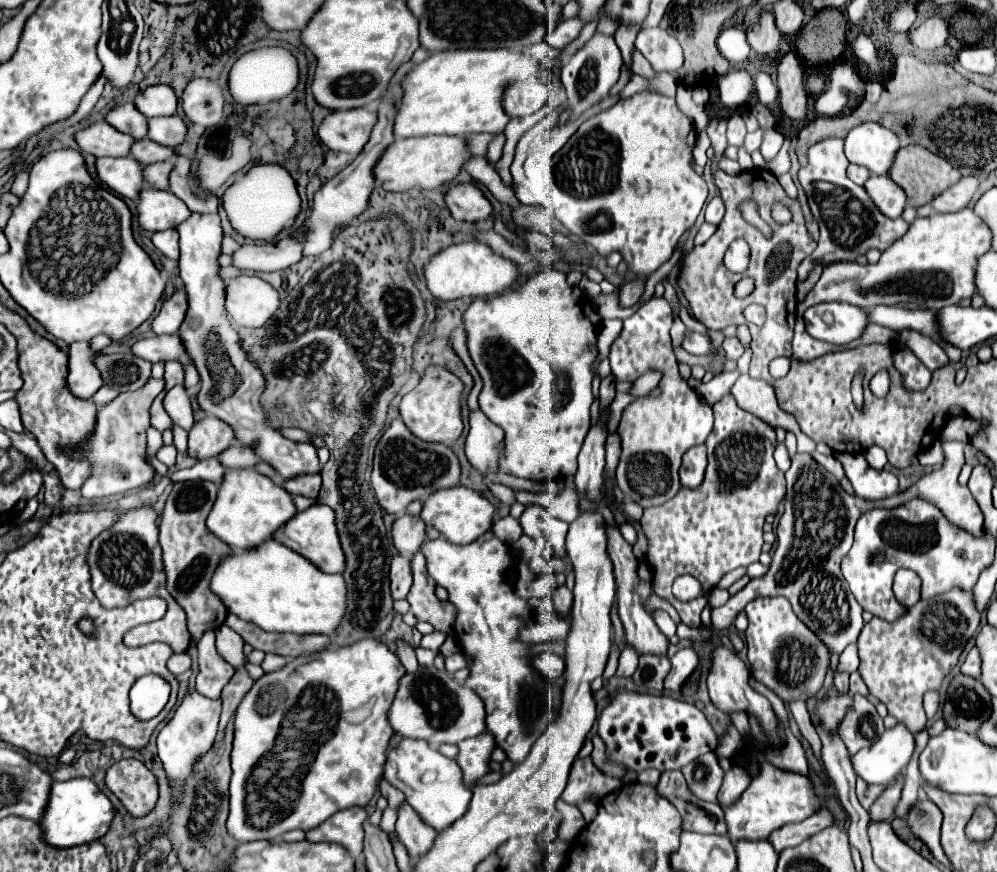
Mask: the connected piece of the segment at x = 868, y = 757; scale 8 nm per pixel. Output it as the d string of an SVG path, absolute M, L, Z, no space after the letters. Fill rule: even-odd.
M897 724L891 730L885 730L873 746L853 754L851 762L855 774L867 784L889 784L907 768L913 752L915 734L905 724Z

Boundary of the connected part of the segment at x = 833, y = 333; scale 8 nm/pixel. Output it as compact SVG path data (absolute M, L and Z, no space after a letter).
M841 302L815 304L805 312L805 330L815 340L847 344L861 336L867 316L861 308Z

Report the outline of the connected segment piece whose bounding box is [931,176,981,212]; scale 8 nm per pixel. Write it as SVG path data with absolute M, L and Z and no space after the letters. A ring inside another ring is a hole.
M965 176L961 178L961 182L955 184L955 188L949 188L941 196L937 196L937 200L933 200L931 206L935 208L935 212L959 212L965 206L969 206L979 184L981 176Z

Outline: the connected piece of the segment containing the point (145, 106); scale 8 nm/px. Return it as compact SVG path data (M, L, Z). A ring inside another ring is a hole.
M165 84L149 86L147 90L143 90L135 98L135 104L147 118L153 118L153 116L175 116L177 108L179 108L173 88L165 86Z

